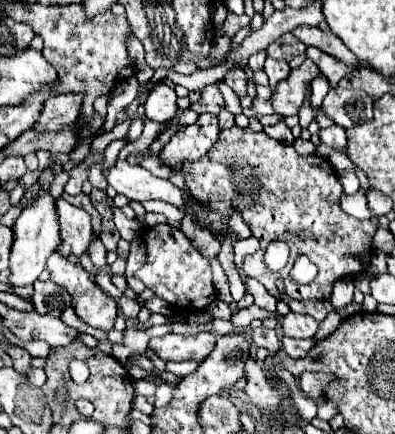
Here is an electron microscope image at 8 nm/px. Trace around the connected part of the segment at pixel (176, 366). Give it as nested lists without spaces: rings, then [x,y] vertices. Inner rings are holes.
[[[189,360],[189,362],[186,361],[181,363],[167,362],[166,370],[175,375],[178,375],[179,378],[183,378],[183,376],[193,373],[198,366],[199,366],[199,363],[198,362],[196,363],[196,361],[194,360]]]

